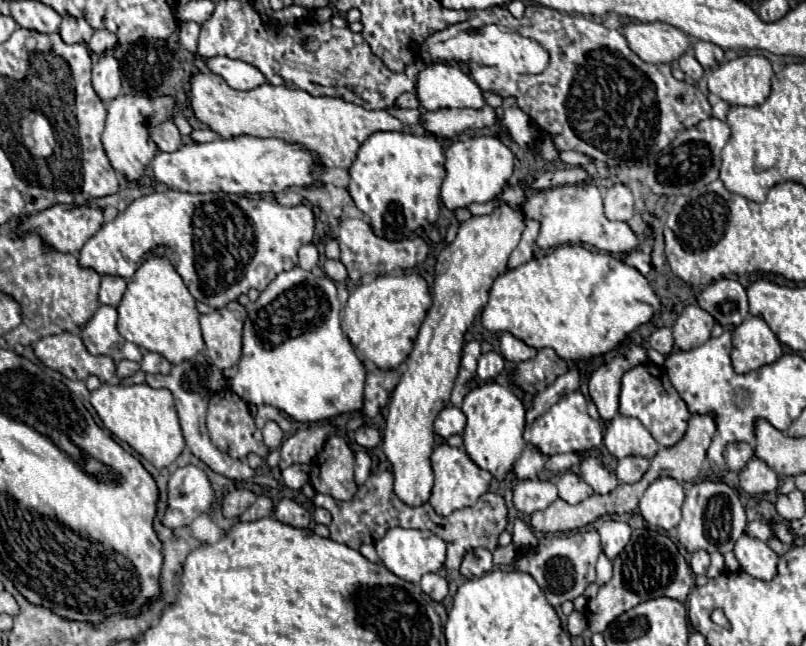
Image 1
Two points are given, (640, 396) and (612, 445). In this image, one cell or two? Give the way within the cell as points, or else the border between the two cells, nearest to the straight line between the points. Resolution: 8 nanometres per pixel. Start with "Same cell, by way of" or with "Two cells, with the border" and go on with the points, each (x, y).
Two cells, with the border (619, 415), (640, 420), (641, 424), (651, 432), (651, 436), (660, 444), (660, 447)

